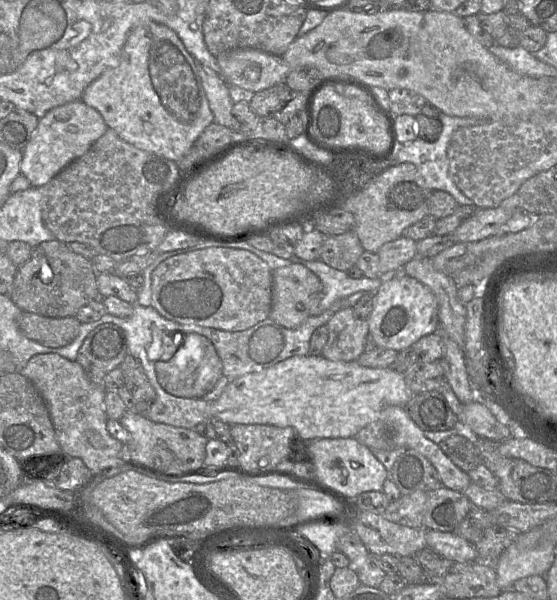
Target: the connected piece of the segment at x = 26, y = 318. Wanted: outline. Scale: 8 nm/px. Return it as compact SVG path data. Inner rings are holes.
M22 312L19 317L19 330L23 335L52 348L70 344L78 335L80 324L74 316L46 317Z

